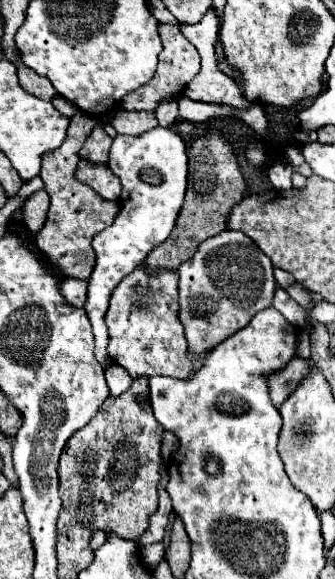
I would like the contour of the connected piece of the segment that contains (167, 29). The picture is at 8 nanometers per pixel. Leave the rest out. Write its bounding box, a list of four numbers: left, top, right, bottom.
[121,24,199,110]

